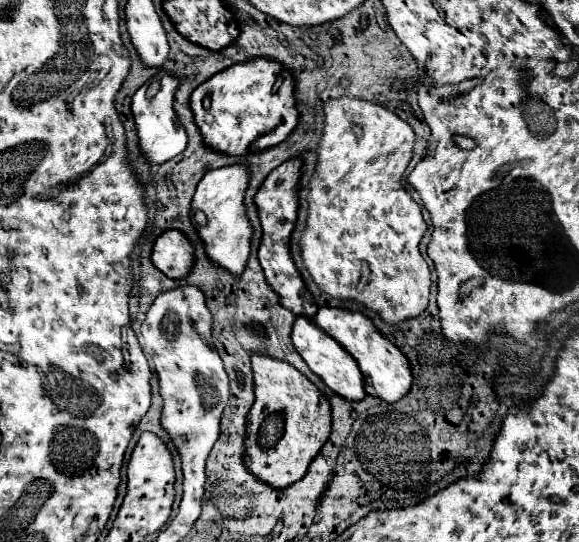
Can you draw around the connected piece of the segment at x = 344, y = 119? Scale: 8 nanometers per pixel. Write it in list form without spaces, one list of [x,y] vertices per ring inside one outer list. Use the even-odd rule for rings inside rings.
[[[357,97],[329,99],[323,109],[325,127],[317,145],[317,167],[309,181],[307,223],[299,237],[303,263],[325,295],[341,301],[357,301],[391,325],[415,319],[427,309],[431,271],[419,253],[419,241],[427,231],[427,223],[421,215],[421,207],[401,185],[401,175],[413,155],[413,127],[393,111]],[[361,261],[369,263],[371,275],[365,291],[359,293],[357,283],[361,279]]]

